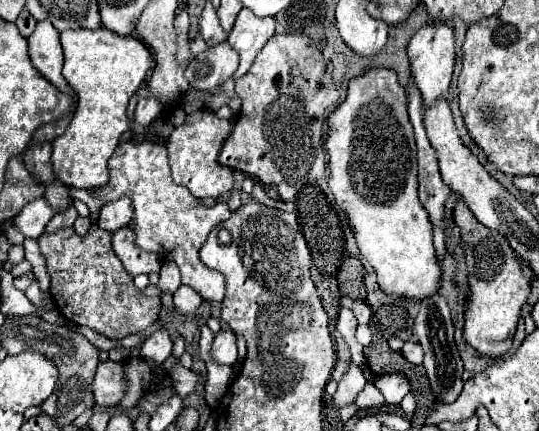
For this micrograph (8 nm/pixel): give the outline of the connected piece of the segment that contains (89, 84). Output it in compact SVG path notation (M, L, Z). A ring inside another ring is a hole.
M105 27L97 31L67 29L61 33L61 45L65 53L63 77L77 93L77 111L65 133L53 141L51 165L55 177L67 187L101 187L109 181L107 161L119 145L121 135L129 129L125 115L129 99L145 81L153 59L139 39L133 39L131 35L121 37Z

